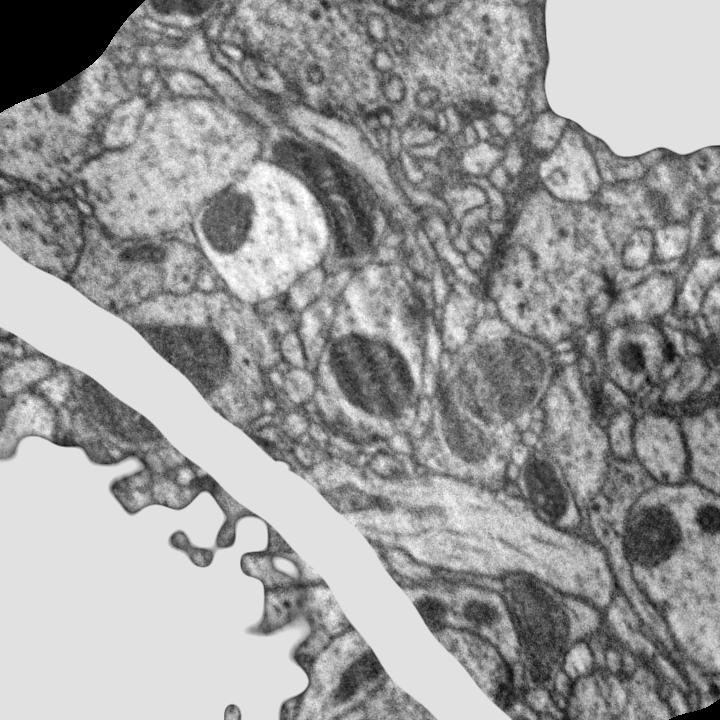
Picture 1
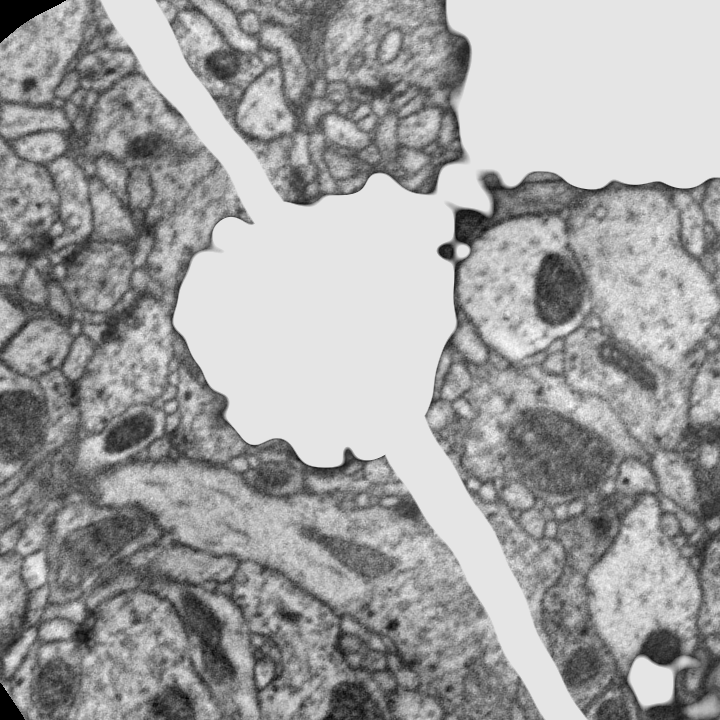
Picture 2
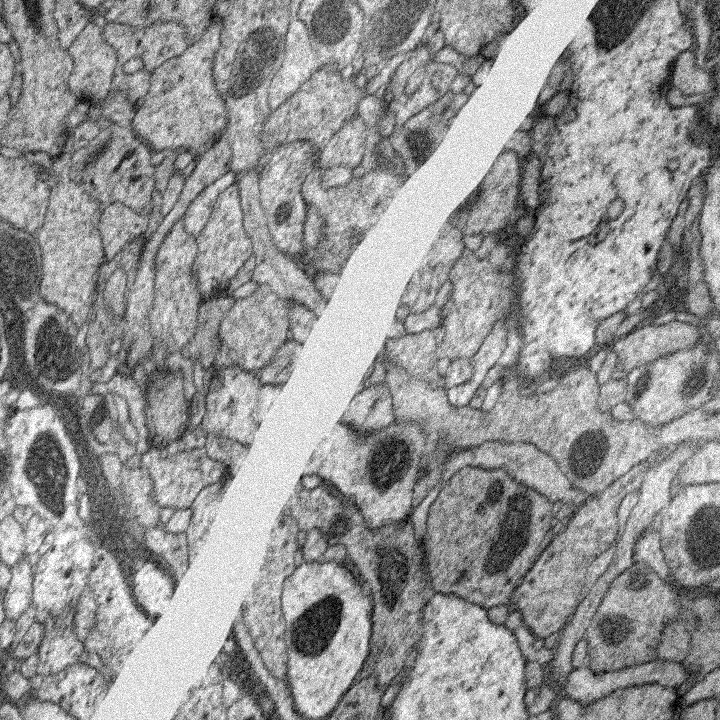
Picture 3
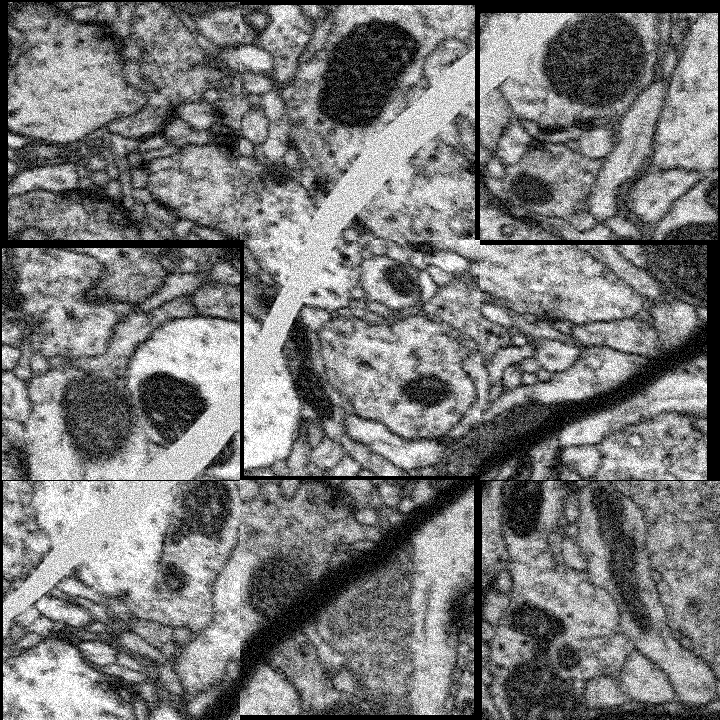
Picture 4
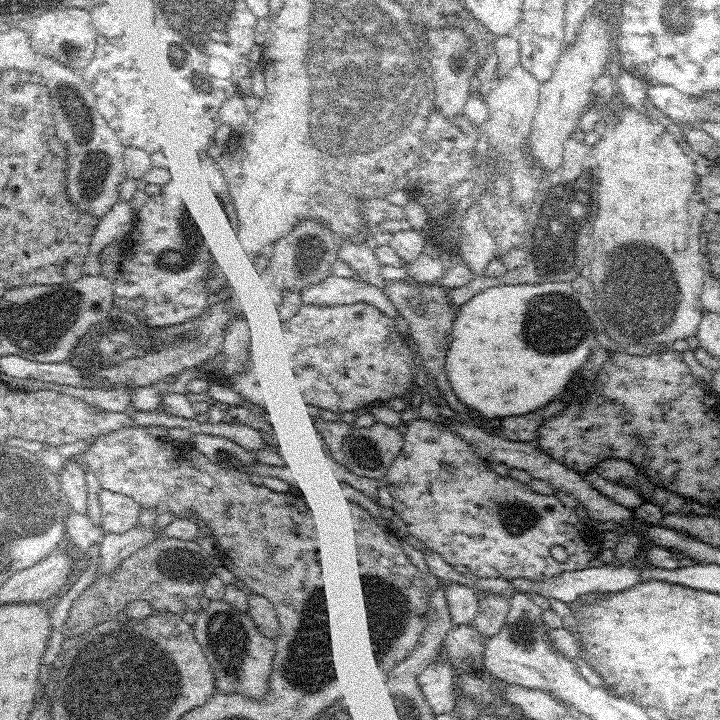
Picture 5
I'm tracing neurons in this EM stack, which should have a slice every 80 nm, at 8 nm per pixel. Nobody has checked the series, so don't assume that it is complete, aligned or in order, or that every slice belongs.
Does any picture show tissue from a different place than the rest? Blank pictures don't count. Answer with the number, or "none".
3

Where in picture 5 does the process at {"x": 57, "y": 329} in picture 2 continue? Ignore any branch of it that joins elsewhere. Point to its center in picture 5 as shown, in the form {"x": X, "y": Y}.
{"x": 39, "y": 583}

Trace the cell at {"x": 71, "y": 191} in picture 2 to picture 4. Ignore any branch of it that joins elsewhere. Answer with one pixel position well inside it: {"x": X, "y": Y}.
{"x": 515, "y": 142}

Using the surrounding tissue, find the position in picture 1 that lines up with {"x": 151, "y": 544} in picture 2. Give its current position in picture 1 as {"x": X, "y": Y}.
{"x": 482, "y": 579}

